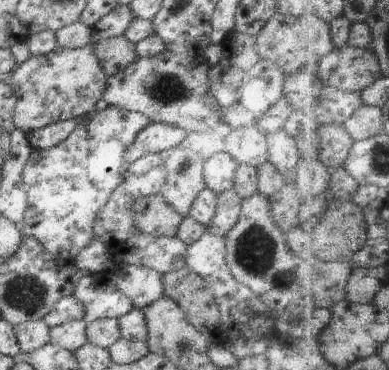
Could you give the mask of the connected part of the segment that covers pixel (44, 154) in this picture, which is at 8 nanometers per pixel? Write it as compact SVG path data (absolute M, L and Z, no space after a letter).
M108 106L100 112L92 111L88 115L60 145L48 150L34 150L21 172L28 208L17 229L22 235L34 237L46 252L68 262L72 262L91 241L97 214L108 204L112 193L126 180L129 163L122 150L128 148L135 141L136 135L152 122L142 113L115 106Z

